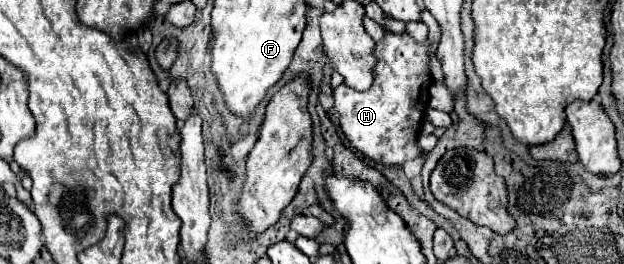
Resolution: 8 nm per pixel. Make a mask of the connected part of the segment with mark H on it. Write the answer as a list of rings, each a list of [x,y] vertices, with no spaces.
[[[385,32],[385,38],[377,42],[375,46],[377,56],[377,68],[375,68],[375,80],[373,86],[365,92],[357,92],[353,88],[347,88],[341,84],[335,88],[335,108],[341,114],[341,130],[349,138],[351,146],[369,156],[375,162],[381,164],[405,164],[407,160],[415,160],[419,150],[419,128],[425,120],[425,110],[429,102],[429,86],[431,86],[431,72],[429,72],[429,60],[427,60],[427,40],[417,44],[407,32],[403,34],[391,34]]]

